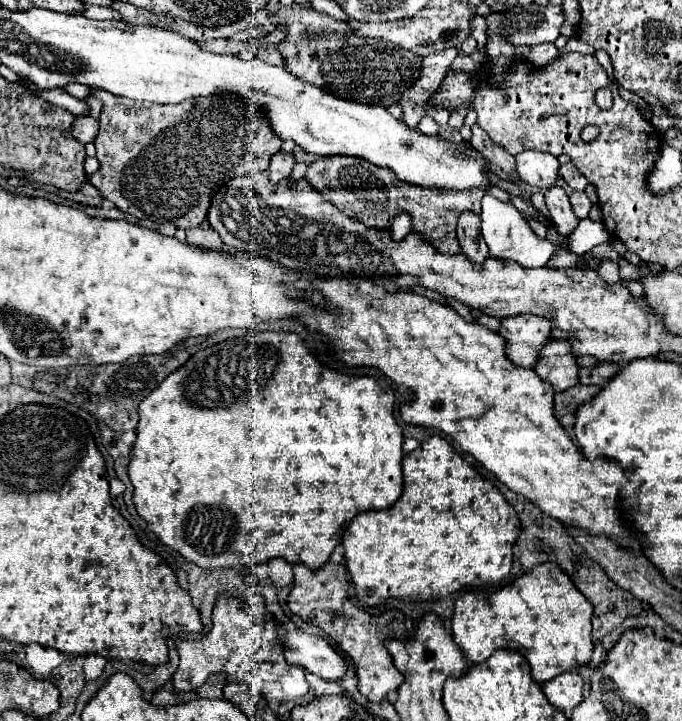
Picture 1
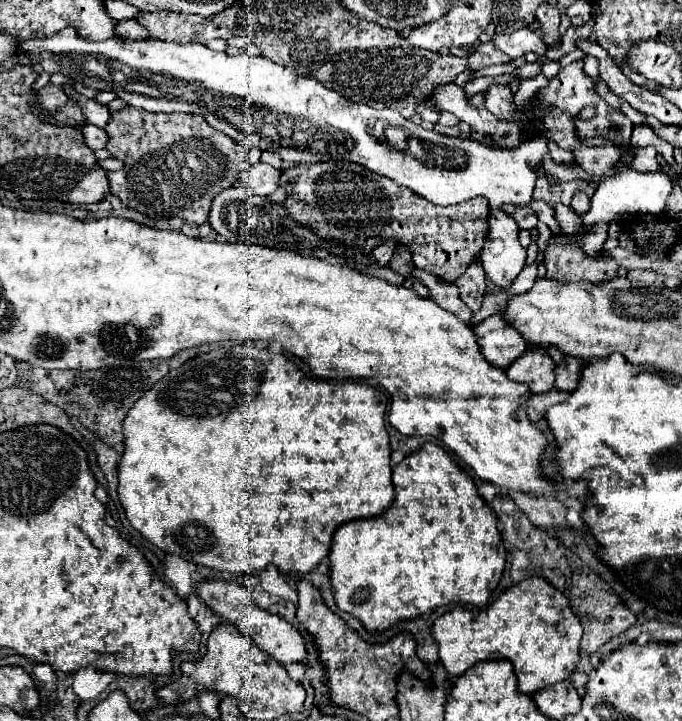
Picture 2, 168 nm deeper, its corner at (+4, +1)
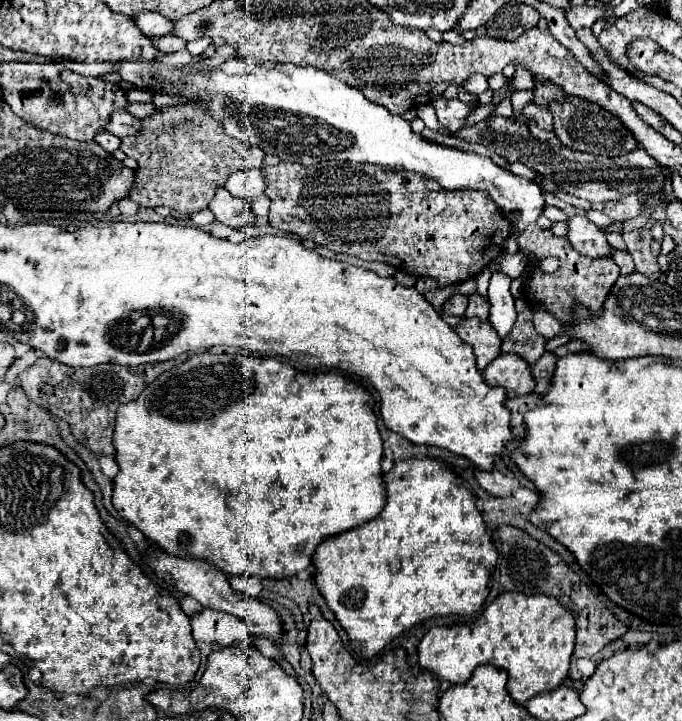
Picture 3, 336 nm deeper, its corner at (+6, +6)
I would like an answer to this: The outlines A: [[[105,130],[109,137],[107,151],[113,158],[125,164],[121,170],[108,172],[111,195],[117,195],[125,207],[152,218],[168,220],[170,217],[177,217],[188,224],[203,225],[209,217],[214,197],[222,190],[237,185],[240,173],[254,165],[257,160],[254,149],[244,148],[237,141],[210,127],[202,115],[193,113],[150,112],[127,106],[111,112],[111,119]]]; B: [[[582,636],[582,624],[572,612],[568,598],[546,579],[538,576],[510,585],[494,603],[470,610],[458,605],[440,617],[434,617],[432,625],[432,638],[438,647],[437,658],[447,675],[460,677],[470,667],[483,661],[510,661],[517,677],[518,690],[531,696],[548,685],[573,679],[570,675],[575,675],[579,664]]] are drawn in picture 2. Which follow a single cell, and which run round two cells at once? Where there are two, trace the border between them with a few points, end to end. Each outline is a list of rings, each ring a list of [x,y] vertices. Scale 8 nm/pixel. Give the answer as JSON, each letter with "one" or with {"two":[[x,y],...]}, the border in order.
{"A":"one","B":"one"}

